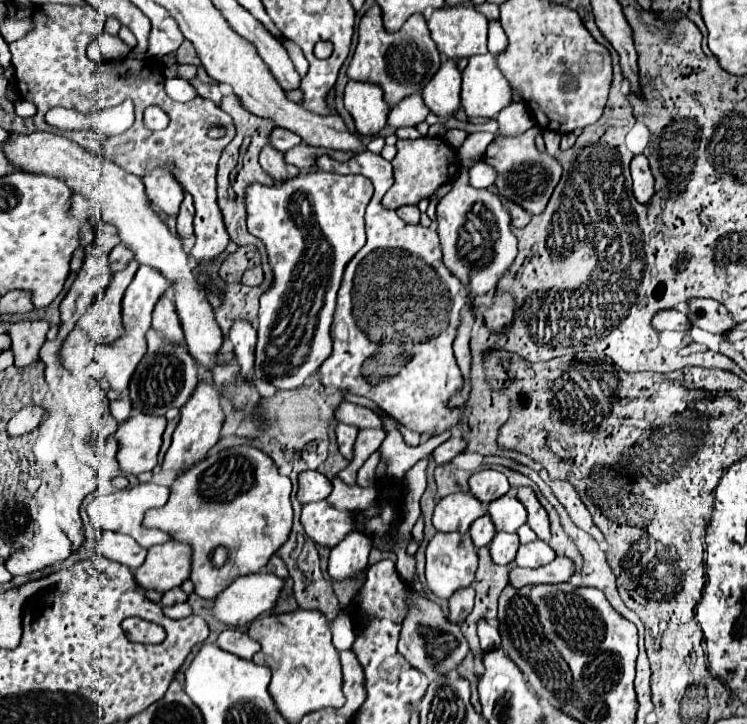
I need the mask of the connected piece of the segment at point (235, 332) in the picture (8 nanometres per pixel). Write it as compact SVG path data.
M239 318L235 320L229 338L235 346L235 362L241 362L241 370L245 370L245 378L253 378L253 350L255 350L255 342L257 342L257 328L245 320Z

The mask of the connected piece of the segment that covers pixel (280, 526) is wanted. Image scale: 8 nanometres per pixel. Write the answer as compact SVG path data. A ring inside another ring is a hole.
M233 446L217 454L207 456L205 460L191 466L187 472L177 476L171 486L171 498L163 508L149 510L145 514L145 528L159 528L171 534L179 542L187 542L193 548L193 568L191 580L195 592L201 598L215 600L237 576L259 572L269 558L285 544L291 526L293 526L293 508L291 508L291 480L277 472L275 462L261 450L253 446ZM219 548L227 550L227 560L223 564L215 562L215 552Z

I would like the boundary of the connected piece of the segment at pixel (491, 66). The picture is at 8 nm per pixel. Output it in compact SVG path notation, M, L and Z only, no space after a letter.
M493 54L469 58L463 70L461 106L469 118L495 118L501 108L511 104L511 86L501 74Z

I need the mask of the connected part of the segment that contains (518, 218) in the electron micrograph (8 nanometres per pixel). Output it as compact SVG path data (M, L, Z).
M515 204L509 206L509 216L511 216L511 226L513 228L525 228L529 224L529 220L531 220L531 216L525 214L525 210L517 208Z

